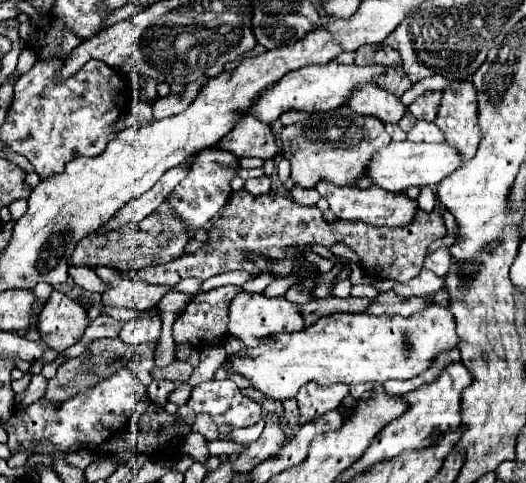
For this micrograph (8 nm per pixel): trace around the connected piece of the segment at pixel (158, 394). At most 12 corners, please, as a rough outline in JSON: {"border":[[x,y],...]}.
{"border":[[153,382],[147,394],[153,404],[165,406],[175,390],[173,382]]}

